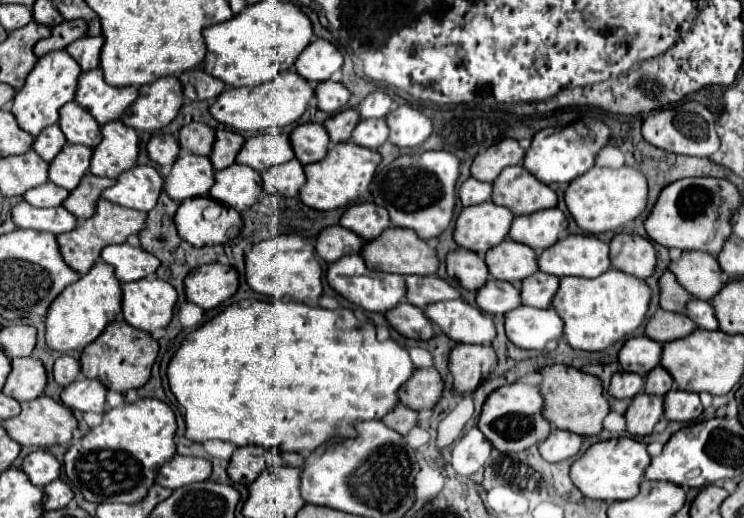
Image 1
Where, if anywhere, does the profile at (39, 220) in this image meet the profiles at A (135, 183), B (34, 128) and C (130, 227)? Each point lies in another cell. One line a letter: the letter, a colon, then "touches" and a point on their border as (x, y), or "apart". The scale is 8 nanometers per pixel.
A: apart
B: apart
C: touches (68, 231)

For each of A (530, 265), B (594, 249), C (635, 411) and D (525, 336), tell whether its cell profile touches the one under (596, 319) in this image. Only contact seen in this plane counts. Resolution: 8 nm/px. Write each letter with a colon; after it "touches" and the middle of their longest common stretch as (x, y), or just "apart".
A: apart
B: touches (583, 276)
C: apart
D: touches (561, 318)

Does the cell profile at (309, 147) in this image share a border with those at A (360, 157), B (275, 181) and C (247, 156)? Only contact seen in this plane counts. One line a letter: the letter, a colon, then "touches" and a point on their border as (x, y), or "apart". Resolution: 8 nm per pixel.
A: touches (321, 159)
B: touches (299, 162)
C: touches (292, 146)

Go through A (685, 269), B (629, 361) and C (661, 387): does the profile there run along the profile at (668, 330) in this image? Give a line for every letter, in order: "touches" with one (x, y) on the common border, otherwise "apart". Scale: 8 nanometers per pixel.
A: apart
B: touches (654, 339)
C: apart

